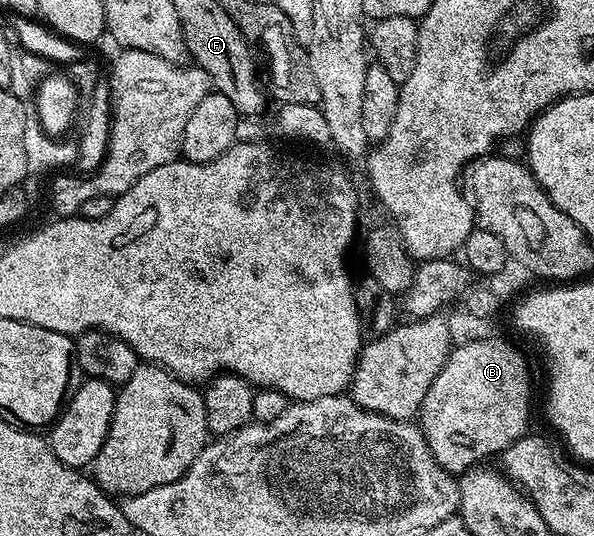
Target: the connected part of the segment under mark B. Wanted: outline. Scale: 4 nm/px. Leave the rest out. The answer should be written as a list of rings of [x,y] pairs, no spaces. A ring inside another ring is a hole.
[[[491,337],[489,339],[470,341],[468,344],[456,345],[452,348],[452,354],[448,356],[446,365],[442,365],[440,372],[434,377],[426,397],[422,401],[418,412],[418,426],[420,432],[424,434],[424,440],[436,463],[453,473],[463,473],[472,470],[473,467],[483,464],[487,455],[492,457],[499,456],[500,452],[505,451],[514,441],[518,441],[523,435],[529,434],[528,418],[532,415],[532,375],[528,372],[528,359],[512,343],[507,343],[504,339]]]

